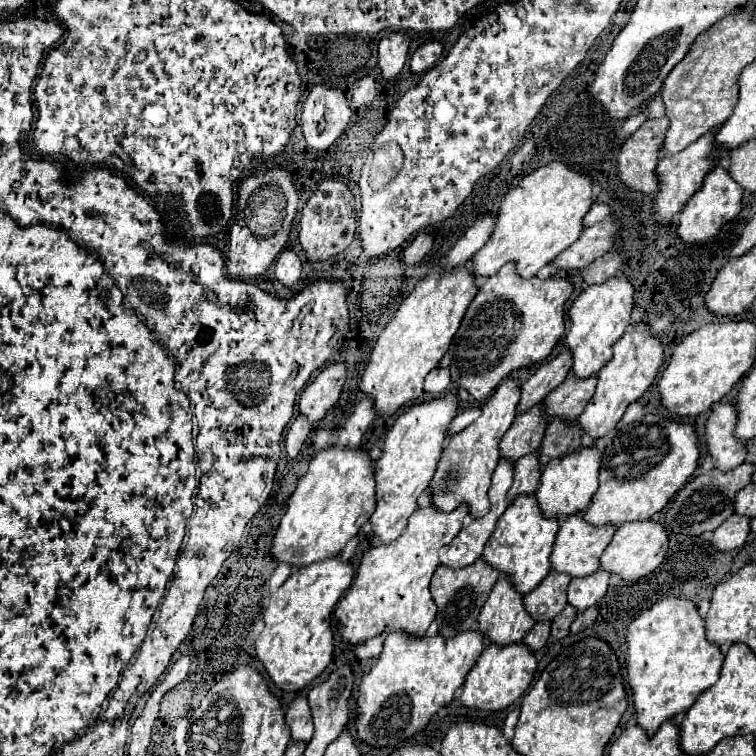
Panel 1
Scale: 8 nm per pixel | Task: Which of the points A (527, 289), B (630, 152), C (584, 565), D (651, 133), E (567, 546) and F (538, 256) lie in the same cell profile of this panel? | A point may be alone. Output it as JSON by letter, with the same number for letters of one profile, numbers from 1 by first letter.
{"A":1,"B":2,"C":3,"D":2,"E":3,"F":4}

